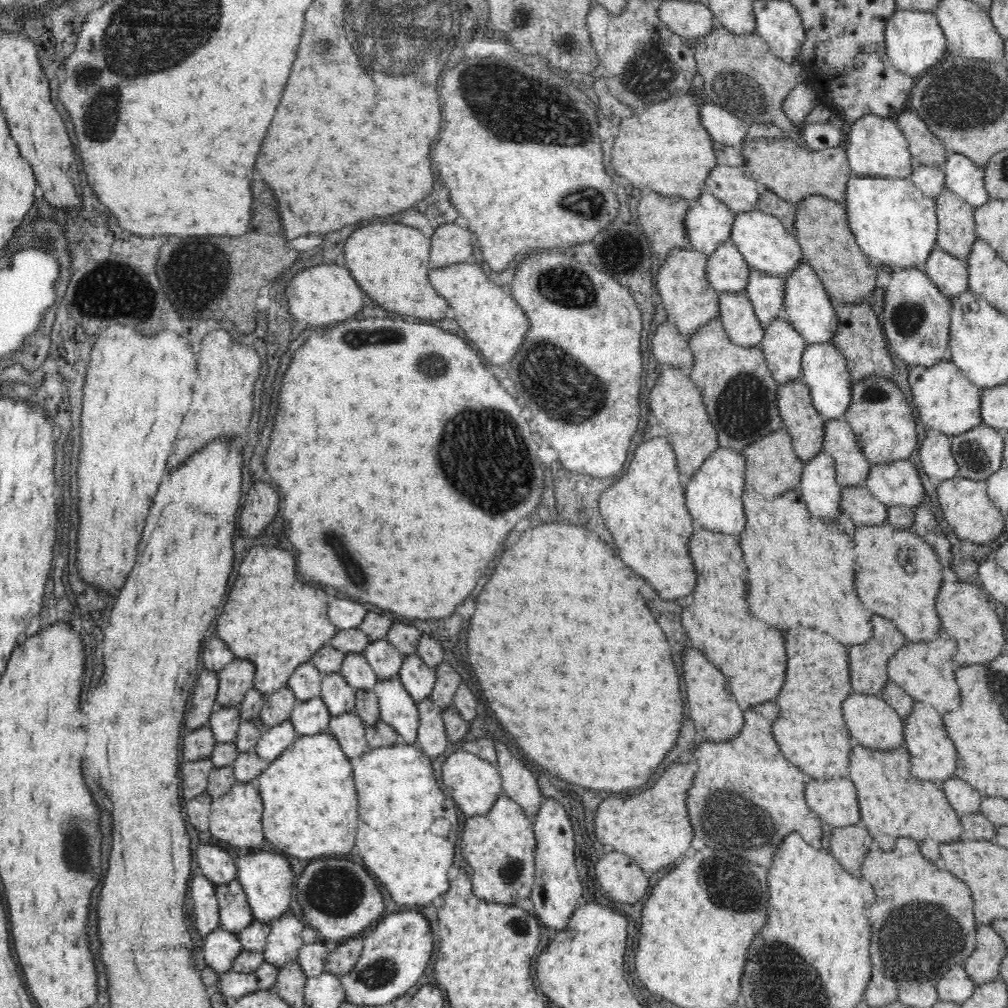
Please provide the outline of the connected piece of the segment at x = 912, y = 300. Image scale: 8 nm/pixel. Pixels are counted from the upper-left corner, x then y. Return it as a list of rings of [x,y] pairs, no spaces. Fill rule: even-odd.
[[[907,268],[892,273],[892,282],[886,288],[882,325],[889,346],[898,358],[916,366],[932,367],[949,360],[951,301],[932,282],[924,269]]]

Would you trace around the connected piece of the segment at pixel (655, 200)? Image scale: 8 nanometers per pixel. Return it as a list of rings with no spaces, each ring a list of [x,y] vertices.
[[[657,193],[639,198],[638,222],[650,241],[651,250],[662,259],[675,247],[692,248],[685,225],[686,211],[691,202],[678,195]]]

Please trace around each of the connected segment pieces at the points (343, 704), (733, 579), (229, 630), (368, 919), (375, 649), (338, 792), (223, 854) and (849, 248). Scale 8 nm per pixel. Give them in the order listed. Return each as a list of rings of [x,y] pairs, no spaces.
[[[330,672],[323,675],[320,696],[332,717],[355,710],[355,691],[342,673]]]
[[[696,528],[688,548],[698,572],[698,584],[692,591],[692,606],[686,608],[690,610],[690,616],[682,616],[682,626],[690,644],[723,672],[731,693],[744,711],[774,700],[778,690],[782,690],[786,676],[784,636],[768,624],[762,624],[748,610],[746,568],[738,542],[732,536]]]
[[[254,546],[240,564],[238,578],[228,594],[222,614],[218,616],[218,636],[230,646],[237,658],[246,658],[255,664],[253,686],[262,694],[272,694],[287,686],[297,666],[310,661],[322,646],[329,644],[337,628],[328,616],[328,596],[320,588],[312,588],[296,578],[296,562],[292,552],[272,546]]]
[[[314,860],[308,864],[295,884],[296,900],[304,911],[304,916],[308,920],[310,927],[317,931],[322,938],[326,938],[329,944],[344,942],[352,938],[354,933],[360,933],[368,924],[378,921],[378,918],[384,914],[384,900],[382,894],[374,882],[374,878],[368,876],[368,872],[350,860]]]
[[[388,638],[369,642],[362,653],[377,674],[378,680],[398,676],[404,655]]]
[[[330,732],[297,736],[294,742],[276,759],[267,764],[256,778],[256,787],[263,800],[262,826],[264,837],[282,854],[306,858],[342,856],[348,854],[356,840],[358,800],[351,759]]]
[[[200,843],[197,849],[198,866],[202,869],[204,877],[212,882],[212,885],[222,885],[237,878],[234,858],[220,844]]]
[[[811,195],[797,204],[795,237],[808,263],[823,282],[827,293],[844,304],[866,302],[876,290],[878,263],[863,253],[847,222],[847,209],[825,195]]]

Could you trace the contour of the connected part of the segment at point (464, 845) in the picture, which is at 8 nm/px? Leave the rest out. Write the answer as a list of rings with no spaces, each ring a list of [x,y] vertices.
[[[501,793],[490,810],[482,816],[468,816],[464,822],[460,850],[468,862],[467,869],[471,873],[471,884],[474,894],[482,901],[499,903],[500,905],[517,905],[520,900],[531,896],[535,882],[535,853],[537,843],[533,831],[532,818],[527,817],[523,808],[508,795]]]

